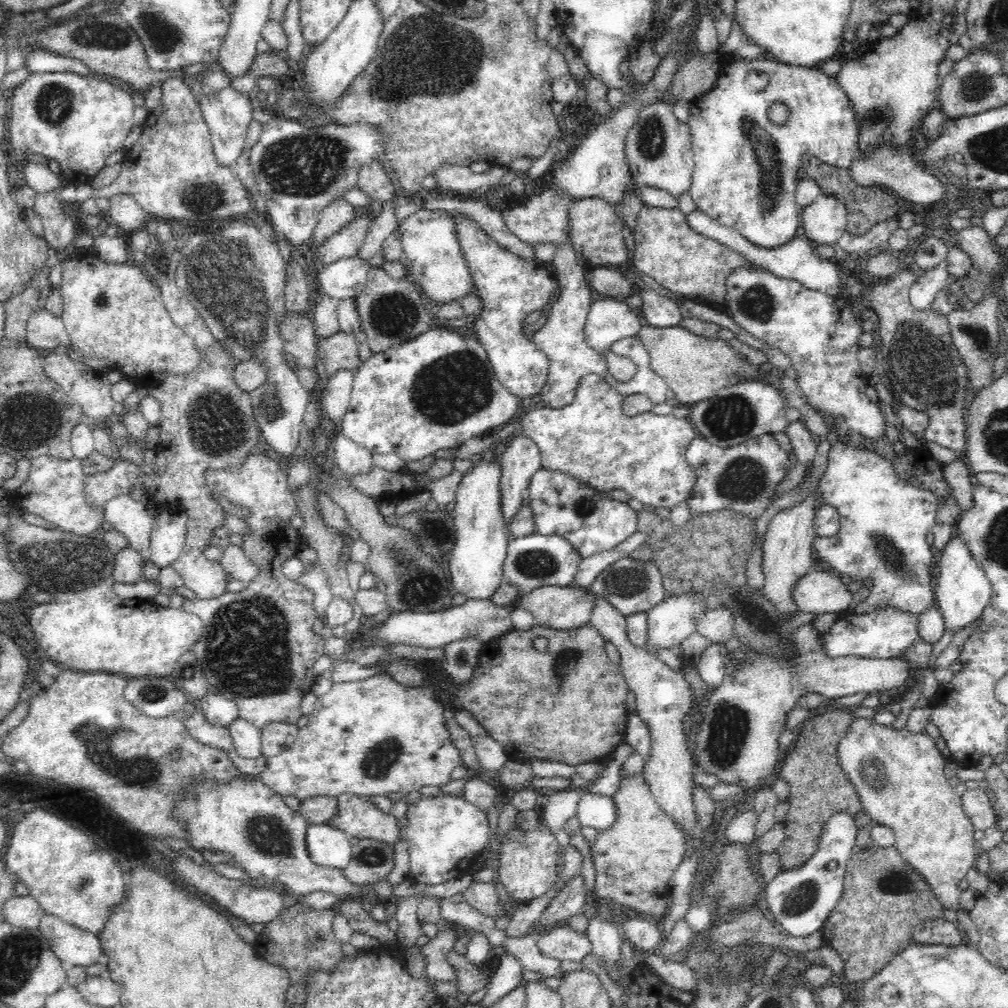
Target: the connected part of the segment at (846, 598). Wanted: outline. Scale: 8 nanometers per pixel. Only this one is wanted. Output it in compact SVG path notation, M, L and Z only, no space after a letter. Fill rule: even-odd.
M812 569L807 573L794 590L794 601L800 611L821 615L845 612L855 606L854 595L836 574Z

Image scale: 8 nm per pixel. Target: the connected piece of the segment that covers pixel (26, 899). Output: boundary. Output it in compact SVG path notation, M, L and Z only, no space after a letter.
M30 895L13 896L3 904L3 921L18 928L38 929L44 914L45 911L41 909L40 903Z

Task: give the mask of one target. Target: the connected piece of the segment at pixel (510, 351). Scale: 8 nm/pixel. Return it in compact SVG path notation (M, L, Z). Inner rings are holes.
M460 213L458 217L459 242L462 242L467 265L471 274L474 275L475 293L480 297L480 316L474 322L474 334L478 337L478 343L487 348L488 359L492 364L496 377L506 389L518 399L532 397L543 389L549 374L549 361L540 350L537 350L532 342L528 341L528 334L531 333L529 324L524 326L524 321L529 314L540 311L547 307L555 291L558 289L558 276L553 276L545 264L540 263L536 258L524 260L518 255L500 246L486 231L480 228L478 222Z

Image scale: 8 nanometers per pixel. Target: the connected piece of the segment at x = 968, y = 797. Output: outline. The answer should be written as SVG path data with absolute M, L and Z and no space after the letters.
M980 788L977 790L967 789L961 798L964 811L967 812L968 816L971 816L975 830L985 831L994 826L997 817L995 816L995 810L991 806L987 791Z

